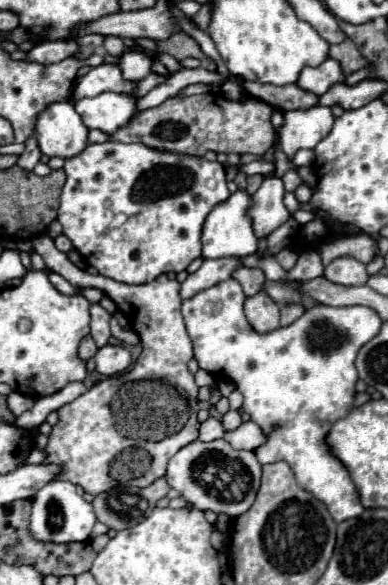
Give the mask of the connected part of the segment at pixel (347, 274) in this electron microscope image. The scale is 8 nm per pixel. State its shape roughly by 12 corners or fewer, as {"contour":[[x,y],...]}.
{"contour":[[348,255],[334,259],[324,277],[340,285],[366,285],[366,265]]}

